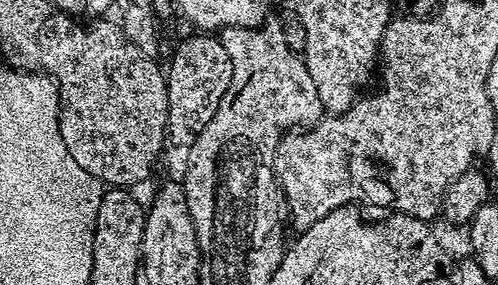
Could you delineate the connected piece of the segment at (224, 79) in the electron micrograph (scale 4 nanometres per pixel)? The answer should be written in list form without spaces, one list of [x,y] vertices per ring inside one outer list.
[[[193,33],[173,51],[173,60],[167,63],[167,139],[170,144],[188,149],[193,142],[207,129],[207,121],[215,117],[227,85],[231,85],[231,57],[223,49],[220,38],[209,33]]]

